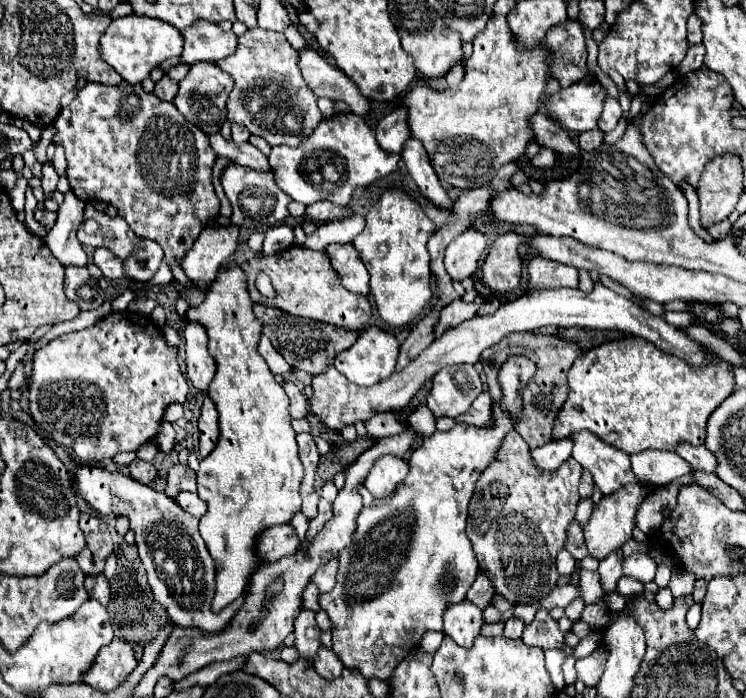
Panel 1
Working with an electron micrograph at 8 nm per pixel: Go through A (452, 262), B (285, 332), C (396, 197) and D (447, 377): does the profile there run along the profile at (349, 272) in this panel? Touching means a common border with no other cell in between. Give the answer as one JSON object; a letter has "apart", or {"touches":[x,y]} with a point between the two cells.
{"A":"apart","B":"apart","C":{"touches":[364,266]},"D":"apart"}

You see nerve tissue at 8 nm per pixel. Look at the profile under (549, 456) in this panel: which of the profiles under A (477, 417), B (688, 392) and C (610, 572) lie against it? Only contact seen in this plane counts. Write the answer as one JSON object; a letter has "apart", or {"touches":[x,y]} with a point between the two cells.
{"A":"apart","B":{"touches":[560,439]},"C":"apart"}

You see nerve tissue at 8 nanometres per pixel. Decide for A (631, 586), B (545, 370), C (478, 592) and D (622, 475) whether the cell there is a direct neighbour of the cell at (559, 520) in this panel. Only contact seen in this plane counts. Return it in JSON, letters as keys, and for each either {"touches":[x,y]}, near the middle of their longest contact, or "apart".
{"A":"apart","B":{"touches":[523,439]},"C":{"touches":[487,577]},"D":{"touches":[577,462]}}

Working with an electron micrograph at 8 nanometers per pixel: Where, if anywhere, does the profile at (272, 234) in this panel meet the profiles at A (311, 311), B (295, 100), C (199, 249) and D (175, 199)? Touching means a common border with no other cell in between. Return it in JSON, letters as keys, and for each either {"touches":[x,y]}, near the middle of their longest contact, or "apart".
{"A":{"touches":[278,252]},"B":"apart","C":"apart","D":"apart"}

